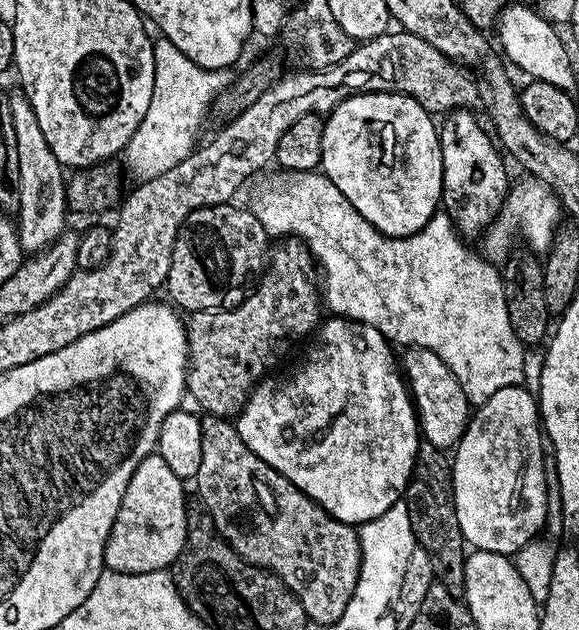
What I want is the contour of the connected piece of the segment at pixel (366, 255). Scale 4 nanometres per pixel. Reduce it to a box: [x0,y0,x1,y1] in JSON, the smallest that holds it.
[253,170,525,408]

